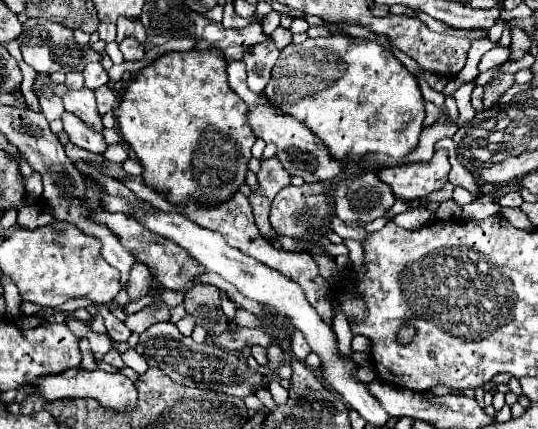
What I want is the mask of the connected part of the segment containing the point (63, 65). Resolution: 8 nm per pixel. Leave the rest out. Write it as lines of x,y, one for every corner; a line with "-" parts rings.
29,18
23,24
23,32
17,40
21,46
23,60
29,66
33,66
37,72
47,72
47,74
53,74
59,70
61,72
81,72
89,62
95,62
101,58
97,52
91,50
91,46
85,46
85,48
77,46
73,40
73,32
67,26
55,24
47,18

